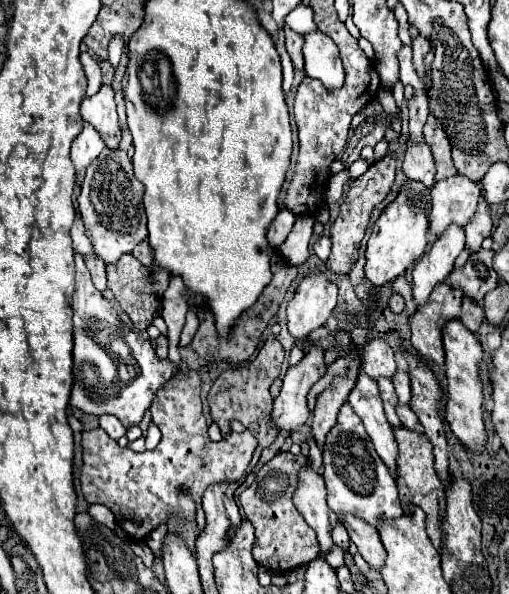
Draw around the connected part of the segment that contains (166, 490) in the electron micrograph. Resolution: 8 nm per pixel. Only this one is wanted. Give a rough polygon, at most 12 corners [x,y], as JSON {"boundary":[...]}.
{"boundary":[[195,371],[151,405],[161,441],[83,431],[83,495],[133,541],[245,477],[249,431],[211,441]]}

